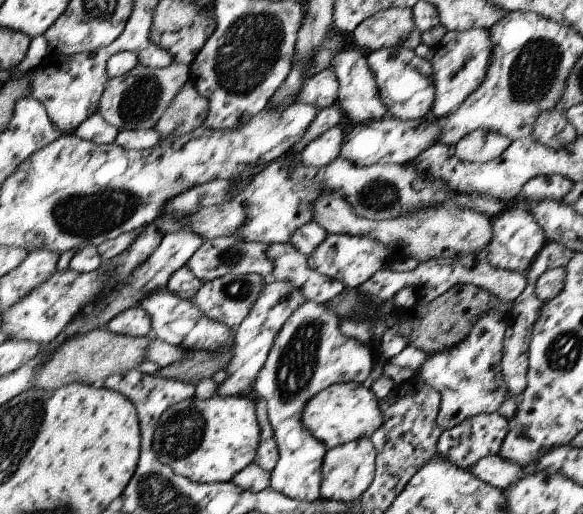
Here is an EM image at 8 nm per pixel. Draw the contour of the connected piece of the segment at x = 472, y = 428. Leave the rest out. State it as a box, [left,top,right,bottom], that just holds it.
[436,413,509,469]

